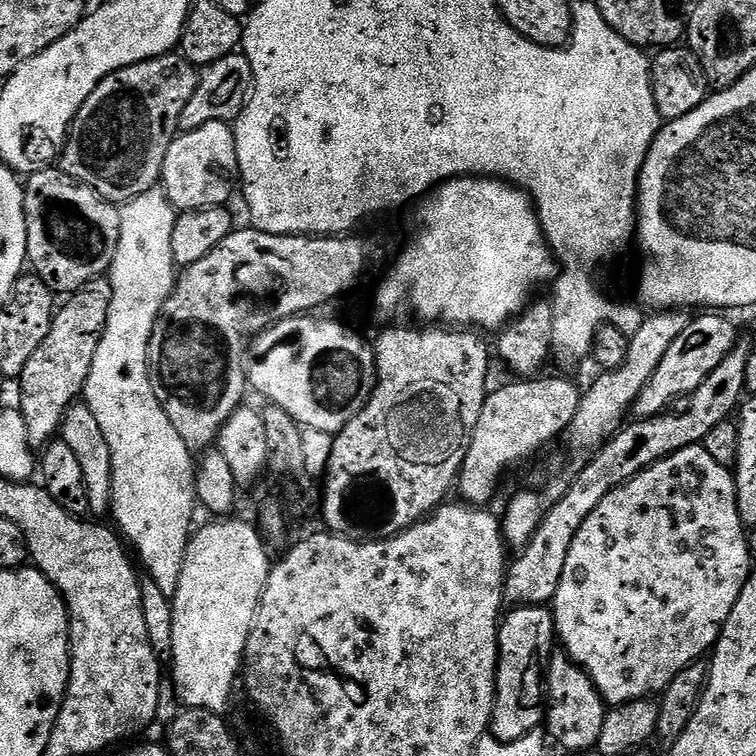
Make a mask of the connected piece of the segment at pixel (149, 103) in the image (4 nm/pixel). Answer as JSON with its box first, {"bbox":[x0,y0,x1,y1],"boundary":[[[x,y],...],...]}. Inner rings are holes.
{"bbox":[58,54,197,202],"boundary":[[[179,54],[143,60],[110,74],[105,80],[98,82],[90,98],[82,102],[78,114],[72,120],[64,150],[58,157],[59,171],[70,179],[77,180],[79,184],[85,184],[87,188],[93,188],[105,200],[113,202],[133,200],[138,194],[157,187],[161,183],[167,151],[178,135],[182,110],[186,110],[186,102],[194,98],[197,79],[197,65]]]}

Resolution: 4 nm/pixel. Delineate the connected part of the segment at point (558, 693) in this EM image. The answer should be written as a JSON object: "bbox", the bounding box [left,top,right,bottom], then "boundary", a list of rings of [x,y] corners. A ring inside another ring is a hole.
{"bbox":[546,654,606,752],"boundary":[[[556,654],[546,664],[546,732],[568,752],[595,749],[606,705],[591,678],[567,655]],[[560,655],[560,656],[559,656]],[[548,724],[548,728],[547,728]],[[552,735],[552,736],[551,736]]]}

